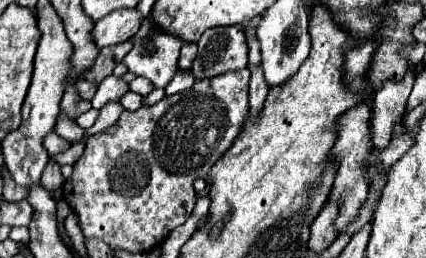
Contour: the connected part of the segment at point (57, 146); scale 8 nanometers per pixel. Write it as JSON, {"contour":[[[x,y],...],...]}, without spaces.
{"contour":[[[51,132],[47,138],[45,138],[45,148],[51,156],[57,156],[57,154],[63,154],[65,150],[71,148],[71,142],[67,142],[65,138],[61,138],[59,134]]]}

